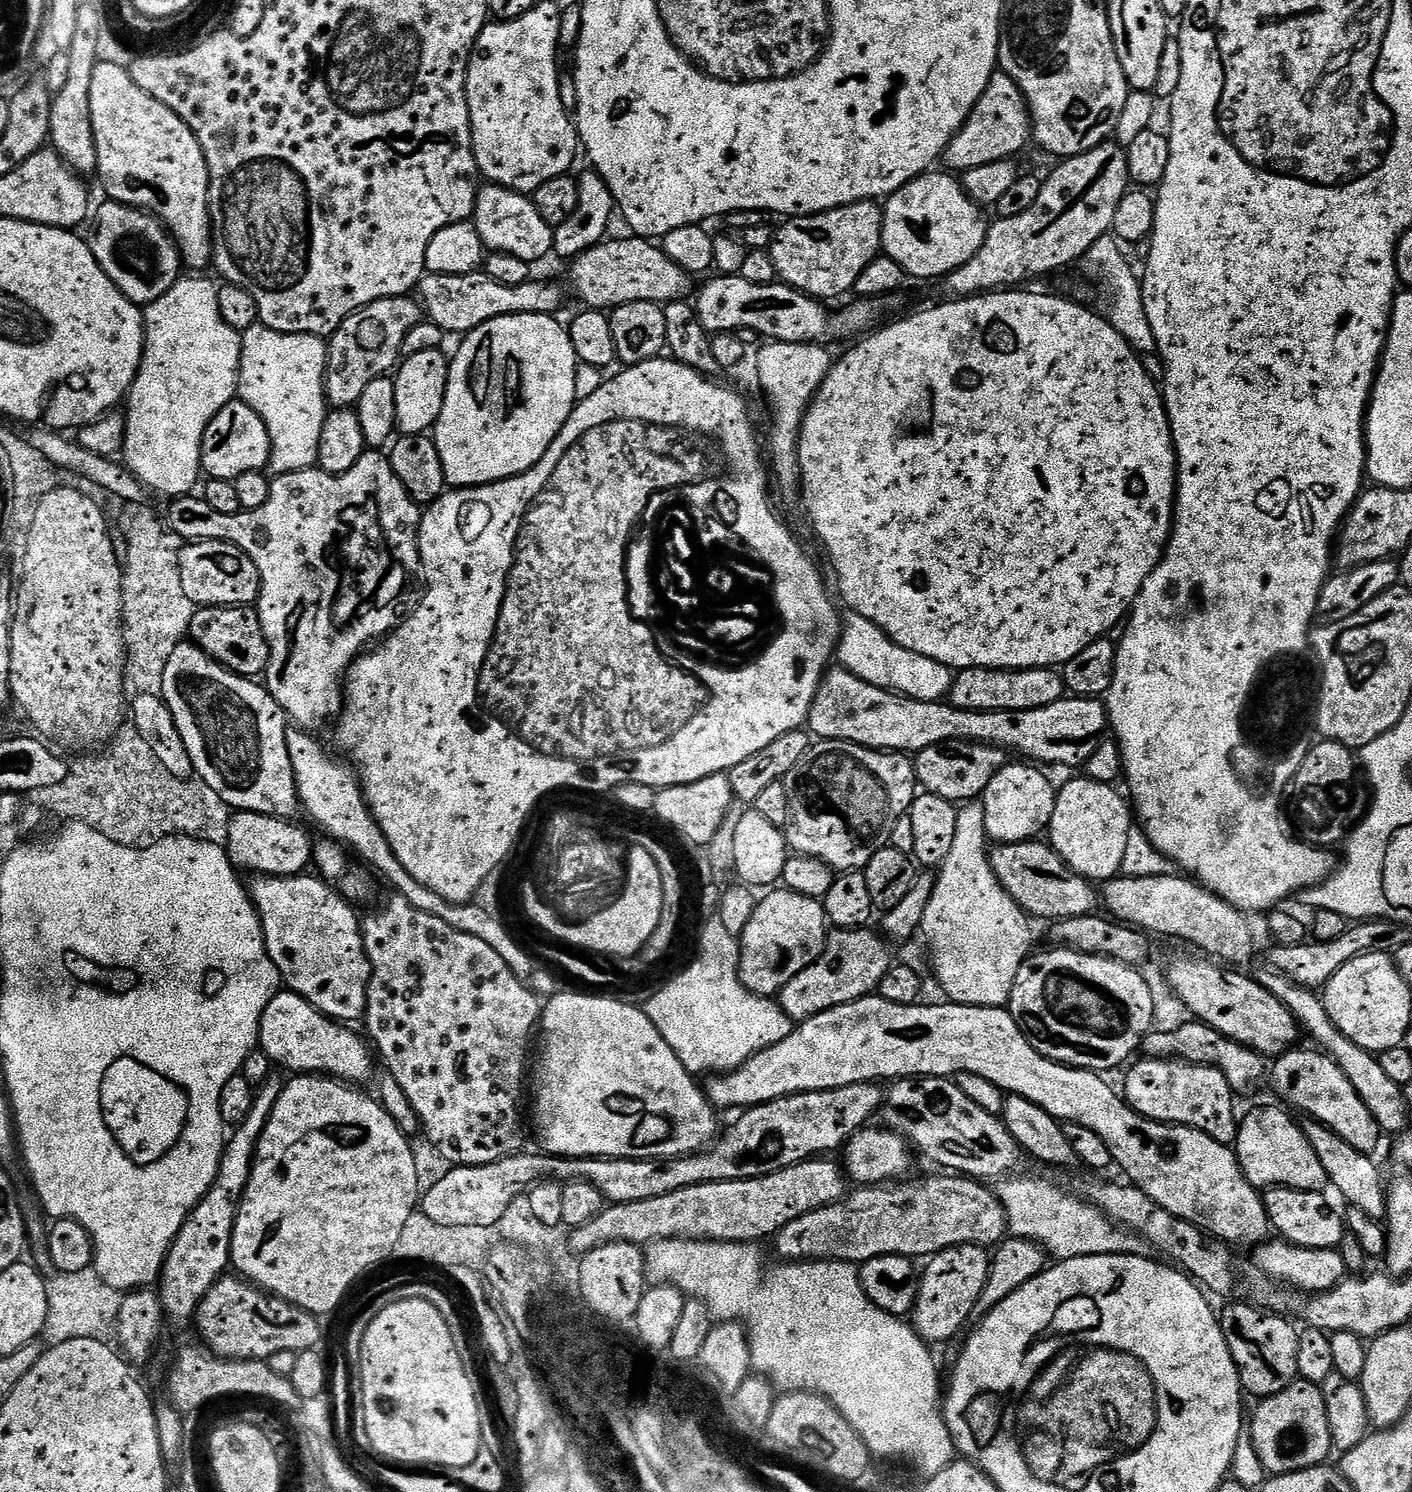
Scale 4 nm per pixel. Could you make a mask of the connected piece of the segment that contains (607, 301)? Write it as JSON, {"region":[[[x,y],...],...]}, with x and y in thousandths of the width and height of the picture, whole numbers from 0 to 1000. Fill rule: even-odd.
{"region":[[[459,160],[433,160],[428,160],[404,175],[405,193],[414,207],[433,208],[443,202],[463,202],[470,205],[476,201],[484,201],[487,195],[491,195],[491,186],[478,177],[467,163]]]}

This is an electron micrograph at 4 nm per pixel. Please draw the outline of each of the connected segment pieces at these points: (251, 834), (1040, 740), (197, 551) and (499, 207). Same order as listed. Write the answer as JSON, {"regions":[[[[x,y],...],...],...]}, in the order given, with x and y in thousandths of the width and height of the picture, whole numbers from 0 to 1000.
{"regions":[[[[167,544],[162,551],[162,559],[160,565],[161,574],[164,576],[164,581],[168,583],[174,582],[176,584],[181,584],[184,587],[211,587],[215,582],[222,578],[222,563],[218,561],[215,555],[212,555],[207,550],[198,550],[196,547],[189,547],[182,544]]],[[[596,446],[590,447],[584,450],[576,471],[574,473],[572,487],[574,493],[581,496],[601,496],[603,499],[609,499],[611,501],[620,501],[622,504],[648,505],[662,499],[669,499],[671,496],[686,496],[688,499],[700,499],[705,501],[710,501],[715,505],[723,504],[725,506],[723,507],[736,511],[737,513],[754,512],[756,515],[761,514],[761,512],[768,513],[778,503],[780,497],[785,490],[783,473],[776,468],[754,468],[744,473],[738,473],[735,476],[698,476],[698,477],[681,476],[675,475],[671,471],[646,469],[644,466],[636,466],[616,457],[610,457],[610,454],[608,454]]],[[[140,362],[131,364],[127,370],[127,384],[129,385],[129,395],[132,395],[132,401],[142,408],[169,408],[178,406],[184,401],[184,385],[177,377],[177,374],[169,366],[161,365],[157,362]]],[[[343,123],[337,129],[337,139],[334,141],[334,149],[337,151],[346,170],[364,170],[364,173],[380,176],[391,169],[392,151],[381,143],[376,133],[370,129],[356,126],[354,123]]]]}

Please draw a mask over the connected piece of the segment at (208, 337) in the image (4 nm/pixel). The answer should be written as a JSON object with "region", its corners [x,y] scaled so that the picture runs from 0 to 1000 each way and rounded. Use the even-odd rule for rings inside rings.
{"region":[[[133,184],[125,188],[115,200],[106,202],[102,210],[102,237],[98,251],[89,266],[91,277],[87,277],[87,310],[101,322],[106,330],[118,334],[134,332],[143,322],[143,294],[146,286],[163,269],[168,267],[170,261],[170,241],[171,223],[161,218],[154,208],[154,188],[147,188],[144,184]]]}

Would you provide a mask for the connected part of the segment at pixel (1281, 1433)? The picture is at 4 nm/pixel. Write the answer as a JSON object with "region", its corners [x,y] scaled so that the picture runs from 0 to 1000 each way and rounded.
{"region":[[[920,924],[911,932],[894,936],[885,946],[885,960],[888,972],[896,986],[901,989],[910,989],[926,984],[933,984],[944,973],[942,953],[939,953],[939,937],[934,928]]]}

